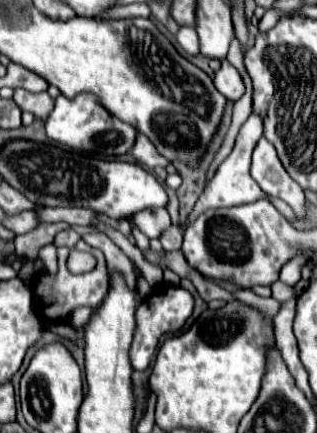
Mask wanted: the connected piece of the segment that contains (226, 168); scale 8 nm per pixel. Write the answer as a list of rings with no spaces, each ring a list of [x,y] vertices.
[[[251,114],[249,118],[247,118],[247,122],[241,126],[241,130],[239,130],[239,136],[237,136],[237,140],[235,140],[235,146],[233,146],[233,152],[225,158],[225,162],[219,166],[219,170],[217,170],[217,174],[213,176],[213,180],[205,186],[205,190],[203,190],[203,194],[199,196],[199,200],[197,200],[197,204],[195,204],[195,208],[193,208],[193,212],[191,212],[191,220],[193,218],[197,218],[201,212],[205,212],[205,210],[209,210],[209,208],[225,208],[225,206],[239,206],[239,204],[249,204],[249,202],[255,202],[255,200],[259,200],[259,198],[267,198],[271,200],[272,204],[287,218],[287,220],[293,220],[295,218],[295,214],[293,214],[293,210],[289,208],[289,204],[285,204],[279,198],[271,197],[265,194],[253,180],[251,180],[251,176],[249,176],[249,162],[251,162],[251,152],[253,152],[253,148],[255,148],[255,144],[257,144],[257,140],[263,136],[263,124],[261,124],[261,118],[259,116],[255,116],[255,114]]]

